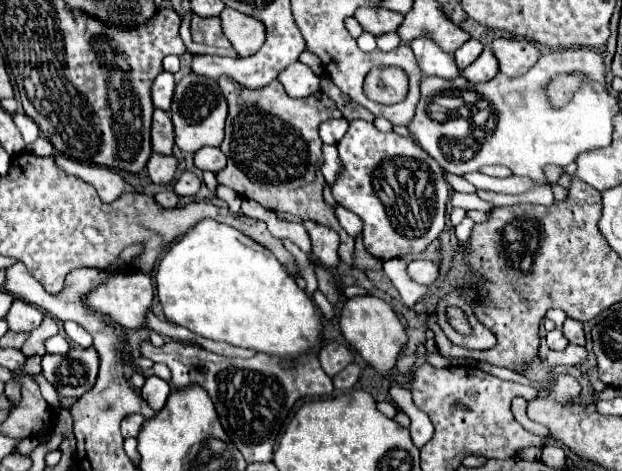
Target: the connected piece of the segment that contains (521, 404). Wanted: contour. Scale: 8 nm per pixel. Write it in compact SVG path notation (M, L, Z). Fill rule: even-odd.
M515 398L515 400L511 402L511 412L513 412L515 420L517 420L525 430L529 430L529 432L533 432L533 434L541 434L541 436L551 438L551 434L549 434L549 430L547 430L545 426L541 426L541 424L537 424L537 422L533 422L533 420L527 418L525 408L527 408L527 400L525 400L525 398Z

